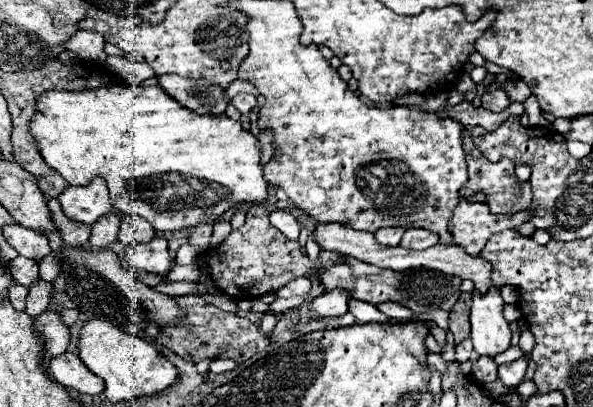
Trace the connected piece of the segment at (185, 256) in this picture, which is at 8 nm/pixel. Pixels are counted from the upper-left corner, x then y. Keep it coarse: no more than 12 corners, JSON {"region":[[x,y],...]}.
{"region":[[182,245],[176,253],[178,265],[196,263],[192,245]]}

